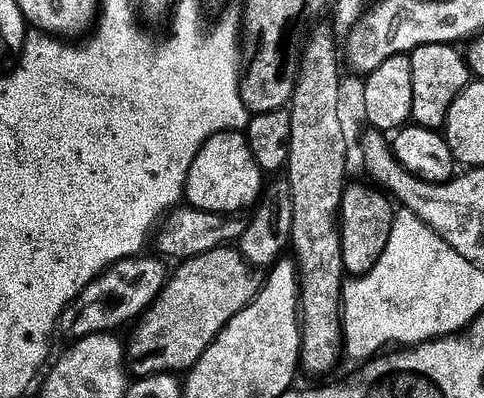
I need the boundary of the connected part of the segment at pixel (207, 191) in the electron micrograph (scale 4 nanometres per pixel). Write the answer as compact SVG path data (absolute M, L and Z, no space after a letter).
M219 131L206 141L206 145L202 145L198 157L194 157L184 194L187 202L199 211L234 215L243 212L243 207L253 202L252 207L261 198L263 178L258 161L254 161L254 153L250 153L247 134L244 131Z

